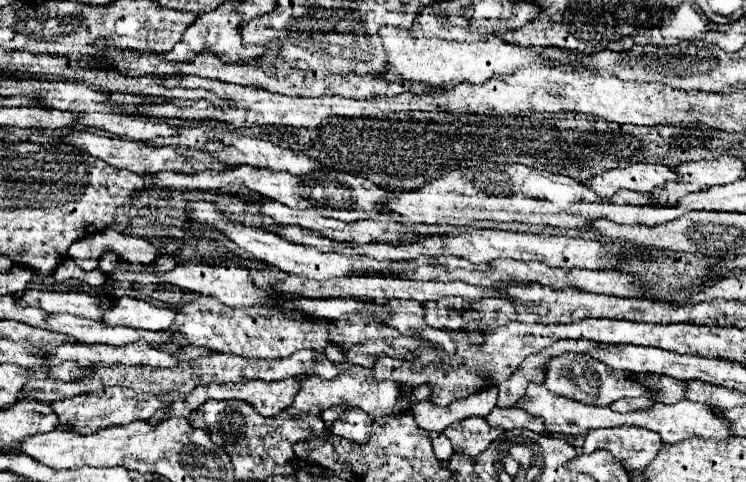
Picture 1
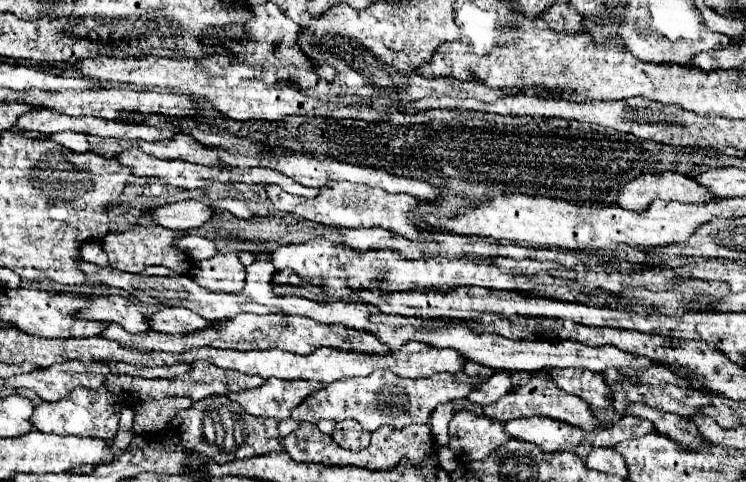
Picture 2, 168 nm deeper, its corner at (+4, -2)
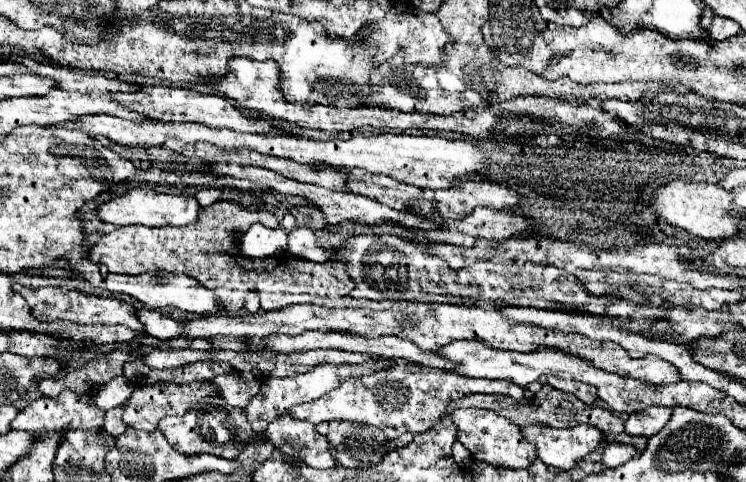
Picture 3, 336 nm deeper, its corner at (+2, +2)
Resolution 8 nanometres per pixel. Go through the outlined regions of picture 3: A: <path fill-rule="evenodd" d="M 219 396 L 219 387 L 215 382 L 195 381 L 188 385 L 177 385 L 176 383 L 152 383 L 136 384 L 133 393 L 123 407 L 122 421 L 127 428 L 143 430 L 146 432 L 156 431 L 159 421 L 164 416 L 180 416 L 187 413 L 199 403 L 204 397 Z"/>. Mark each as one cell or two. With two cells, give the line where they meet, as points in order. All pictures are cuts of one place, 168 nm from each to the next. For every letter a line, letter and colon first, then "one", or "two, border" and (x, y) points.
A: one

